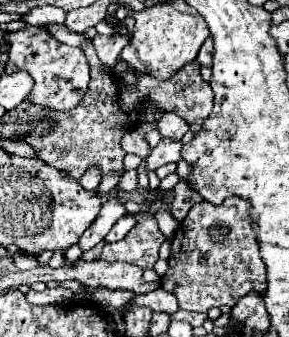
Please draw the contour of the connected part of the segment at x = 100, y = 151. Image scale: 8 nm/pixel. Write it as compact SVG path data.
M90 39L82 41L80 49L90 63L92 77L86 97L78 103L78 107L64 113L46 109L46 117L36 121L36 127L30 127L30 135L26 135L26 143L36 151L36 157L40 161L60 171L66 171L74 179L80 179L90 167L98 167L102 171L102 177L108 173L124 171L124 149L120 147L120 139L124 137L124 115L128 127L136 127L140 109L154 103L162 111L176 113L178 117L186 119L192 133L198 133L200 125L214 107L214 91L208 83L198 83L198 67L186 65L182 67L182 71L178 71L178 75L172 75L166 81L158 81L150 75L138 75L138 71L132 71L138 81L134 87L118 75L120 71L130 73L130 67L126 67L126 63L118 59L114 69L110 69L98 59Z

